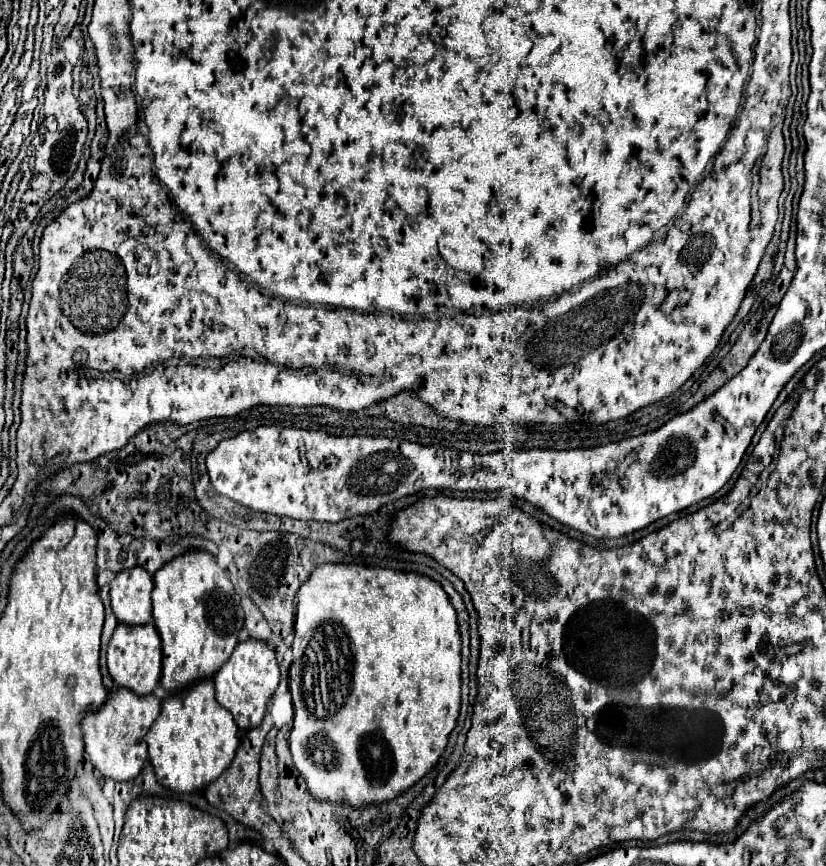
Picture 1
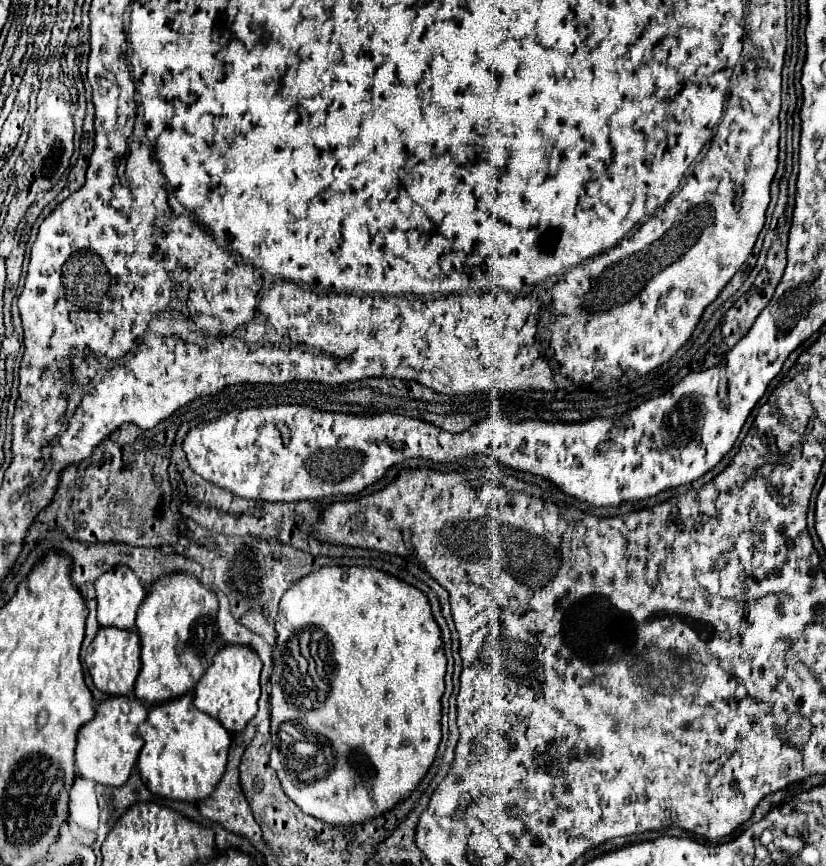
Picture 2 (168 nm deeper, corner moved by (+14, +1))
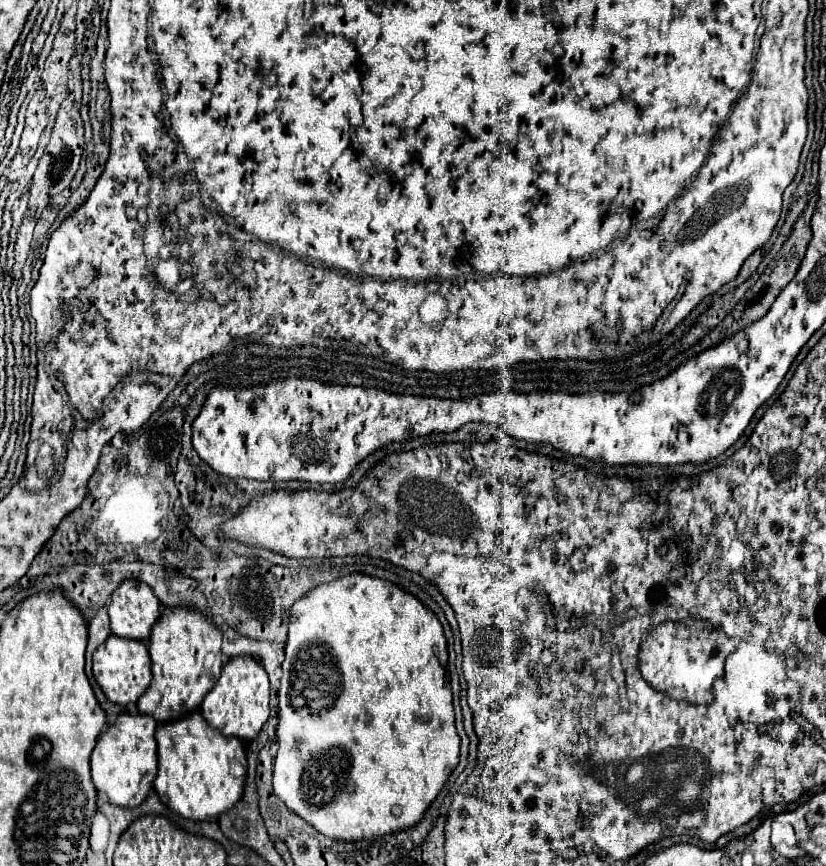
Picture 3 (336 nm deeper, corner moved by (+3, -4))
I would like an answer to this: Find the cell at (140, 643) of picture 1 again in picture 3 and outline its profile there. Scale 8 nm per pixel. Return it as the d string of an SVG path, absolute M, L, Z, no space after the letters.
M109 635L107 641L93 653L93 677L109 701L117 705L135 703L151 683L151 657L147 643Z

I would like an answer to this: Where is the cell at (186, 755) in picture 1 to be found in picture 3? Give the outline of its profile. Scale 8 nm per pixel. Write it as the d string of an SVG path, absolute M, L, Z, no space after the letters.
M193 711L177 721L159 725L155 739L159 755L155 791L161 803L177 815L191 821L217 821L243 797L245 779L231 775L229 765L231 761L239 761L247 767L245 747L237 737L229 739L221 731L209 727L201 713Z

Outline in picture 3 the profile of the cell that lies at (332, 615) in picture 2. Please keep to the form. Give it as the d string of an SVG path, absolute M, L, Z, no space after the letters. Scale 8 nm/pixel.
M355 573L309 591L307 597L299 599L291 607L291 617L289 617L289 637L285 643L285 661L279 687L279 713L277 713L279 749L275 755L275 773L273 773L275 795L287 805L291 813L305 819L313 829L339 841L371 839L395 833L399 829L411 829L413 825L417 825L459 763L461 739L455 729L451 687L447 683L445 663L447 663L447 641L441 623L419 599L415 599L401 587L377 577Z

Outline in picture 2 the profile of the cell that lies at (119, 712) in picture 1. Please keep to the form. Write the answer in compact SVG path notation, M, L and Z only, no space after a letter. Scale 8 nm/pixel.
M110 696L100 702L96 716L78 730L76 736L76 772L82 778L90 778L96 784L122 786L142 748L142 738L138 736L138 724L148 716L148 708L142 700L134 696Z

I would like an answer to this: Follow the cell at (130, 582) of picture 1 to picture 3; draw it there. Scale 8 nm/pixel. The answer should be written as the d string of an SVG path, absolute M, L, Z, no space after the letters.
M123 581L109 601L111 633L117 637L147 641L161 617L161 603L141 581Z

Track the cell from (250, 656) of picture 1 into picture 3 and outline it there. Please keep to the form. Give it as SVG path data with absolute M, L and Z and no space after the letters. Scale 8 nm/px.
M253 657L229 659L215 687L203 699L201 715L223 735L237 737L241 741L253 741L269 717L269 677L263 665Z

